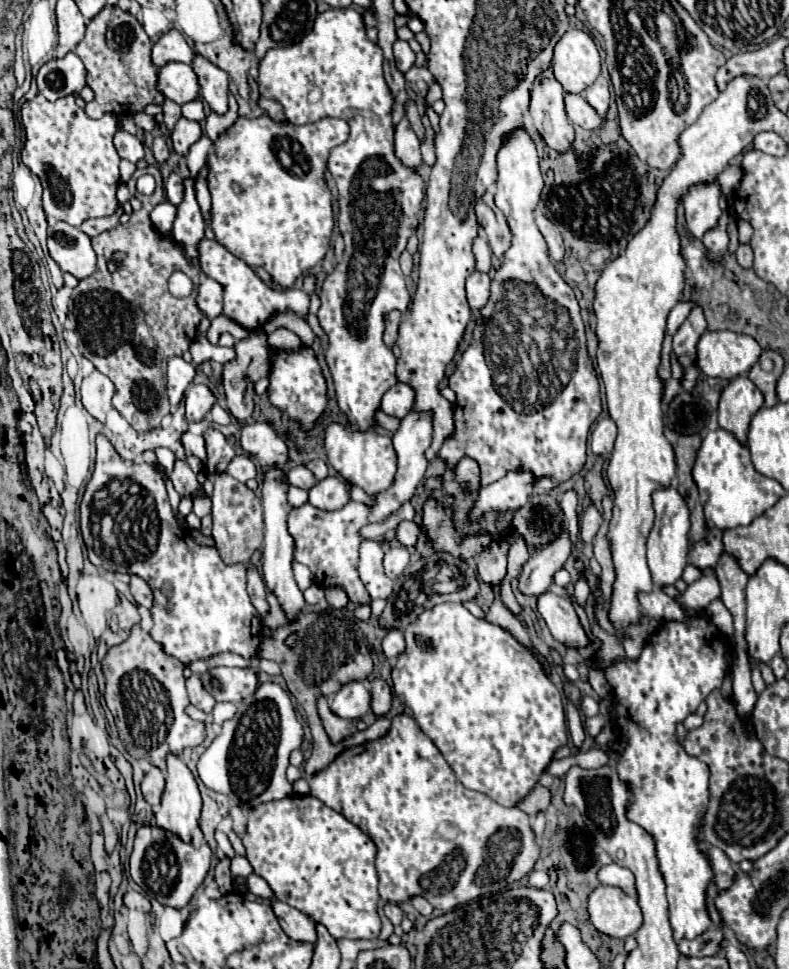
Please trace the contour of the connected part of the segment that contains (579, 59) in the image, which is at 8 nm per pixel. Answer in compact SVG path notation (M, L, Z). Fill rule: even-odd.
M568 30L554 48L554 76L566 92L582 94L600 74L600 54L582 30Z

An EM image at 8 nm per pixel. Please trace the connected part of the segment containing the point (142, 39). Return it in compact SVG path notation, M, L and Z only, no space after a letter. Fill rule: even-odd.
M108 6L102 14L90 20L84 40L74 50L84 62L88 70L88 86L96 94L96 98L90 104L86 104L86 114L90 118L102 118L102 114L106 112L136 114L144 110L148 104L164 102L164 94L156 88L158 76L150 60L150 50L152 50L152 42L144 32L142 24L134 16L122 14L118 18L116 8Z

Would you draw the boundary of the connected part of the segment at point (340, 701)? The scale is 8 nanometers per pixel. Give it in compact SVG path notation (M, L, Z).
M362 682L344 684L342 690L334 696L330 710L340 718L356 720L370 710L370 692Z

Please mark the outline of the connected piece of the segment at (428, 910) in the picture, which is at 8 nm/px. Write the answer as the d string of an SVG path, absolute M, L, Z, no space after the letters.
M414 896L410 902L412 902L412 906L414 906L422 916L430 918L430 914L432 914L432 910L434 910L434 908L430 906L430 902L428 902L426 898L422 898L422 896Z

